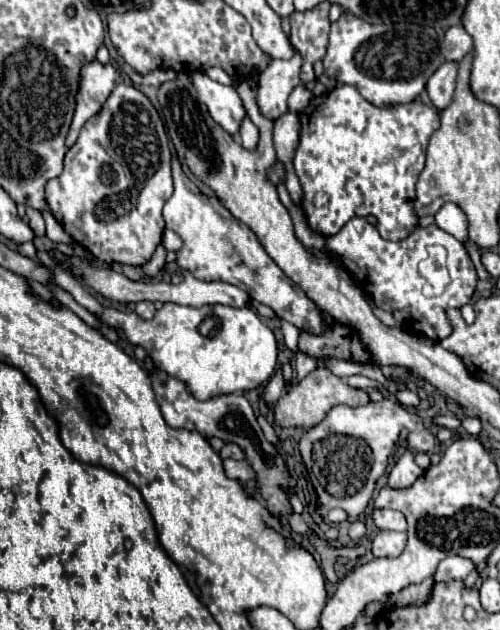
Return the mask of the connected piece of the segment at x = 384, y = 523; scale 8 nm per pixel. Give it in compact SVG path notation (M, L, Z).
M374 510L372 518L380 530L406 532L406 518L398 510Z

